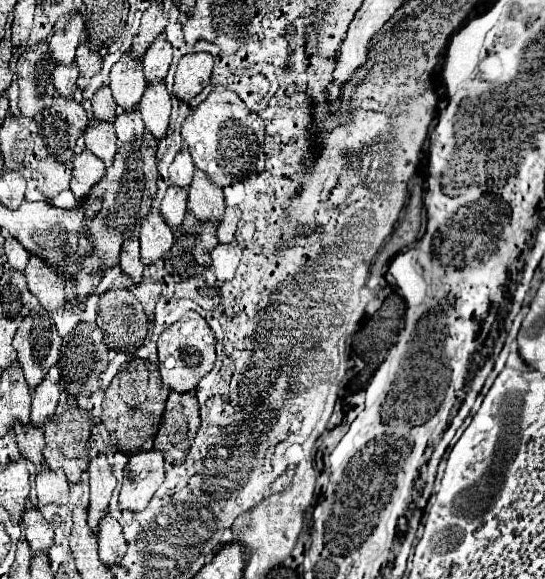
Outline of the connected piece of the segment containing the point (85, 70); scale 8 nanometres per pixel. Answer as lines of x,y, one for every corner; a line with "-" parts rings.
83,41
83,43
79,45
75,63
77,63
77,67
79,67
77,87
81,87
81,89
85,89
87,83
89,83
89,79
91,79
93,75
97,75
97,73
101,71
101,67
103,67
103,61
101,61
99,53
97,53
97,51
91,51
89,45
87,45
87,41

